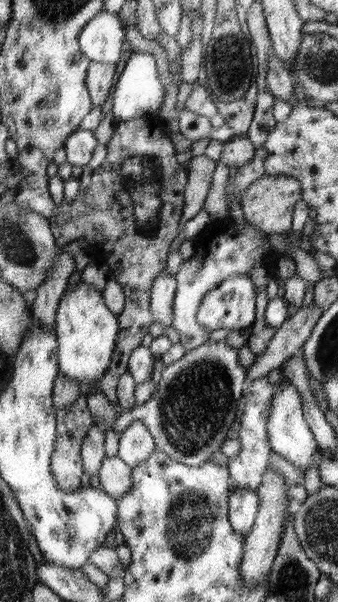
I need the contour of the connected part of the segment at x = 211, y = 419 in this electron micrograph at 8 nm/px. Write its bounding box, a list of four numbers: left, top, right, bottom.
[111,341,246,466]

